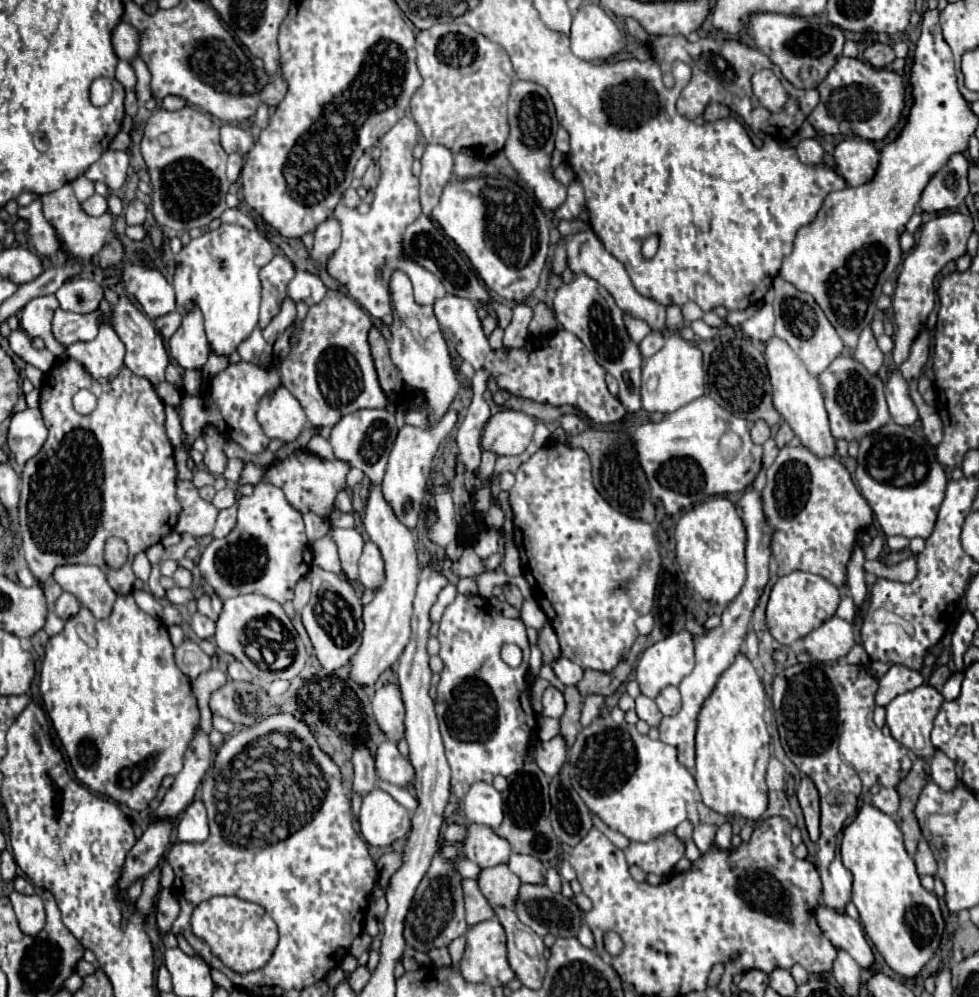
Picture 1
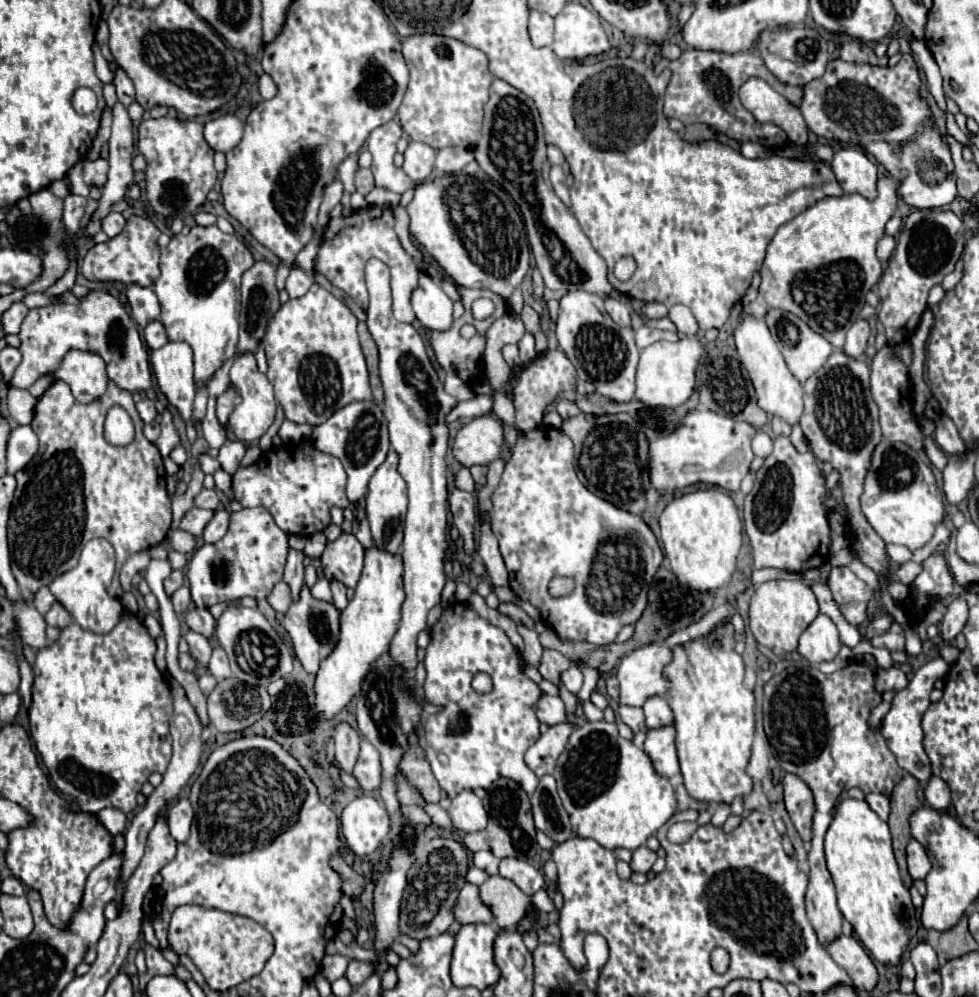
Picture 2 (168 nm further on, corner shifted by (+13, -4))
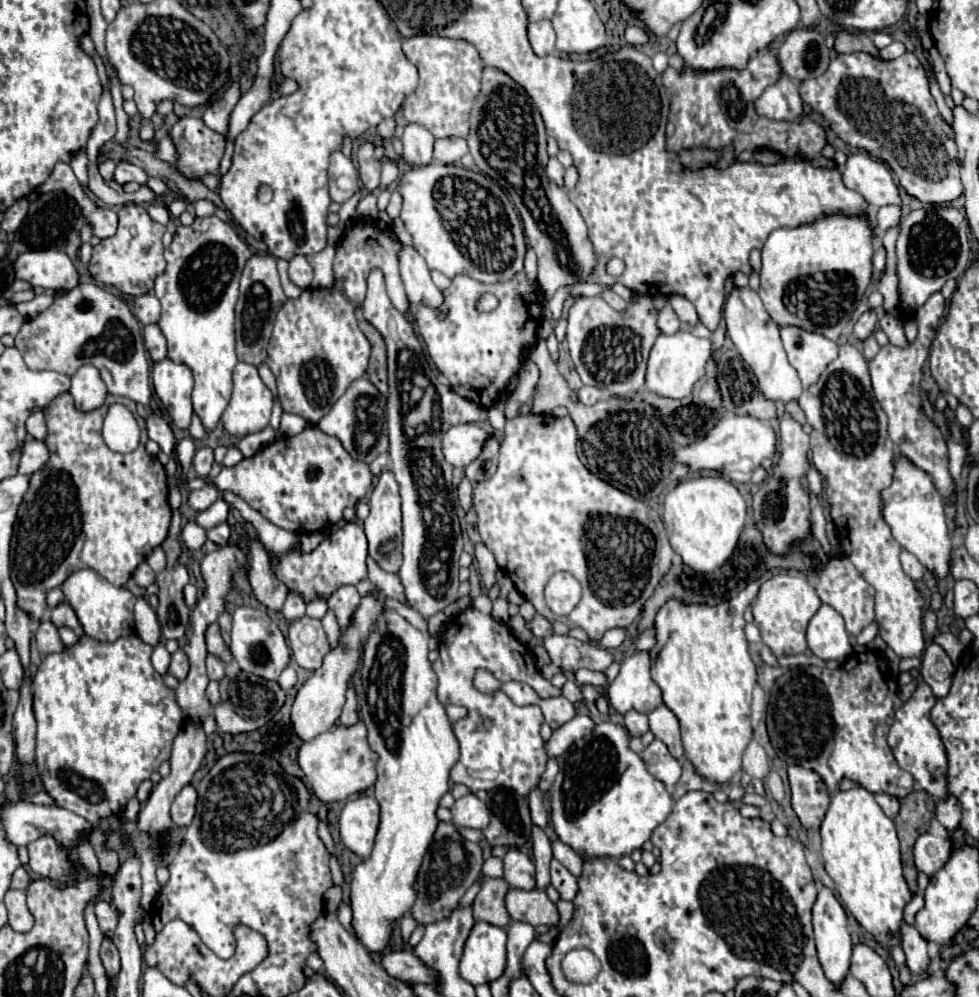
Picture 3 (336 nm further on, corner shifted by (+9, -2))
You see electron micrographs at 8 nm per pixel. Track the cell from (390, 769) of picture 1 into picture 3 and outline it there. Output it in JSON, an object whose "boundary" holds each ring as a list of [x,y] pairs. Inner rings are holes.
{"boundary":[[[362,722],[354,728],[336,728],[334,732],[324,732],[300,746],[298,764],[306,774],[306,780],[314,794],[322,802],[346,800],[352,794],[364,792],[376,782],[376,762],[378,756],[366,740],[366,726]]]}

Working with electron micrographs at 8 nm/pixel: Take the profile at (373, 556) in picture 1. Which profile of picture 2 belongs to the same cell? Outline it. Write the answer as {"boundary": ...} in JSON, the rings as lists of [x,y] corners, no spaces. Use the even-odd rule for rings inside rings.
{"boundary":[[[344,534],[334,542],[328,542],[322,556],[322,572],[328,582],[338,580],[348,588],[354,588],[362,574],[364,562],[364,548],[356,540],[354,534]]]}

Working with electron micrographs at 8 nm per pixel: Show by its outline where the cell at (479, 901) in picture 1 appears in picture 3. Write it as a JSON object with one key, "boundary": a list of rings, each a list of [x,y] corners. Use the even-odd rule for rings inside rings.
{"boundary":[[[486,878],[472,904],[474,920],[482,920],[482,922],[504,928],[510,922],[510,916],[506,912],[504,900],[502,900],[502,896],[506,894],[506,888],[508,888],[508,884],[502,878],[498,878],[498,880]]]}

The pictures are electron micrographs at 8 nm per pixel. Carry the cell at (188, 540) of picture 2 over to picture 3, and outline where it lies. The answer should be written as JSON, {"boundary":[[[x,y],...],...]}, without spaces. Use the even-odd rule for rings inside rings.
{"boundary":[[[188,522],[188,524],[182,528],[180,538],[182,538],[182,544],[184,544],[188,550],[200,550],[202,544],[206,542],[206,530],[200,528],[196,522]]]}

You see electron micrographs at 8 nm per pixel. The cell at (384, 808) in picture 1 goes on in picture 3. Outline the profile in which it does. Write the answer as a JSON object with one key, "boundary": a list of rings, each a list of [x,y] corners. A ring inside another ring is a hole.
{"boundary":[[[372,796],[348,800],[340,814],[340,838],[354,854],[368,858],[380,824],[380,806]]]}

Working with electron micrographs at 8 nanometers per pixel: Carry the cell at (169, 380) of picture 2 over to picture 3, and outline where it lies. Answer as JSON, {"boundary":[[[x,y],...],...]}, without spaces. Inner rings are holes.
{"boundary":[[[164,358],[152,366],[152,384],[156,396],[166,406],[170,418],[178,428],[188,428],[192,418],[192,372],[186,364]]]}

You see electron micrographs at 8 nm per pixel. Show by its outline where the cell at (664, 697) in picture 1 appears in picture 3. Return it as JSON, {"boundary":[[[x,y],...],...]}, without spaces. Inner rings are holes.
{"boundary":[[[660,704],[654,712],[648,714],[648,718],[650,718],[650,732],[670,748],[672,756],[680,760],[684,752],[680,742],[680,722],[676,714],[666,704]]]}

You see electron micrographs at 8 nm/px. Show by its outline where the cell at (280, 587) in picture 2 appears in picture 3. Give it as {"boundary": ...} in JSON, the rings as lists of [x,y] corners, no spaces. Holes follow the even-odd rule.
{"boundary":[[[244,522],[244,534],[248,540],[248,550],[252,556],[252,568],[250,568],[250,584],[254,590],[254,596],[258,598],[260,604],[264,604],[270,610],[282,610],[288,588],[284,582],[280,582],[270,568],[268,552],[256,532],[256,528],[250,522]]]}

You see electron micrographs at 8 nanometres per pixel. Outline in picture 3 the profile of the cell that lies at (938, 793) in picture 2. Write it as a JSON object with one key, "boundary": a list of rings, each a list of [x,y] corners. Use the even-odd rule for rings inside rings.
{"boundary":[[[948,794],[944,800],[936,802],[936,820],[946,828],[946,830],[956,830],[960,824],[960,802],[956,796]]]}

